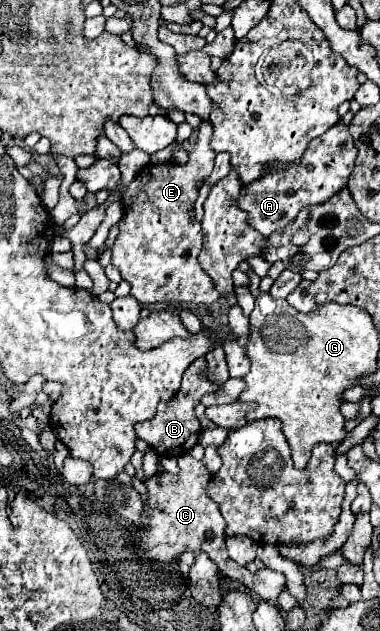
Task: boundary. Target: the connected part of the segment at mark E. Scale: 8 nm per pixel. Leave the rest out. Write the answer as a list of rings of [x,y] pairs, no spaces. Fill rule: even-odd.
[[[203,121],[186,165],[146,165],[130,187],[122,191],[124,217],[118,223],[120,233],[112,247],[112,265],[122,273],[122,279],[132,285],[130,295],[134,295],[140,303],[182,301],[210,305],[220,299],[212,279],[198,263],[204,235],[200,221],[194,217],[198,183],[206,181],[216,156],[210,147],[212,135],[212,125]]]

